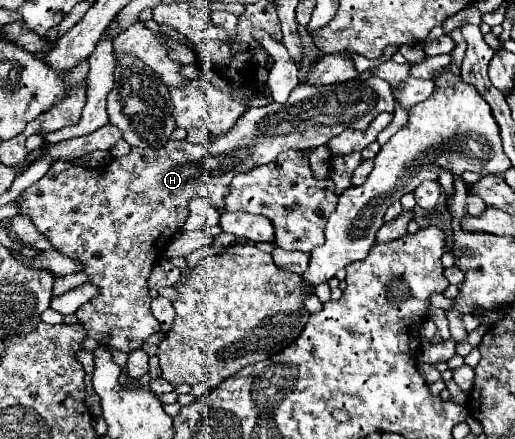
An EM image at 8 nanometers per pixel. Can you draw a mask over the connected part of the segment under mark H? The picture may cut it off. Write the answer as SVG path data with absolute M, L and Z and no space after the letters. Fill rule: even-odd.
M371 76L367 80L351 80L343 84L331 86L305 86L299 84L287 104L269 104L263 108L249 108L243 118L229 130L227 136L209 138L207 144L189 144L187 140L181 142L167 142L163 148L131 148L127 156L111 158L101 168L83 168L73 166L67 162L53 162L47 174L41 178L39 184L31 186L17 202L21 204L21 214L27 214L41 234L45 234L51 244L61 250L65 256L79 260L85 266L85 274L89 280L99 288L99 296L91 302L83 304L75 316L85 326L89 338L101 340L107 338L109 344L117 350L129 352L141 348L141 344L161 332L161 324L151 312L151 298L147 290L147 278L159 260L167 242L181 232L189 208L187 202L191 196L207 198L219 212L223 212L223 198L229 194L229 184L233 176L239 172L247 172L253 166L273 162L285 150L307 150L327 144L327 138L341 134L347 128L365 130L371 120L381 112L395 112L395 100L391 94L389 82ZM289 122L289 134L279 132L277 126Z

